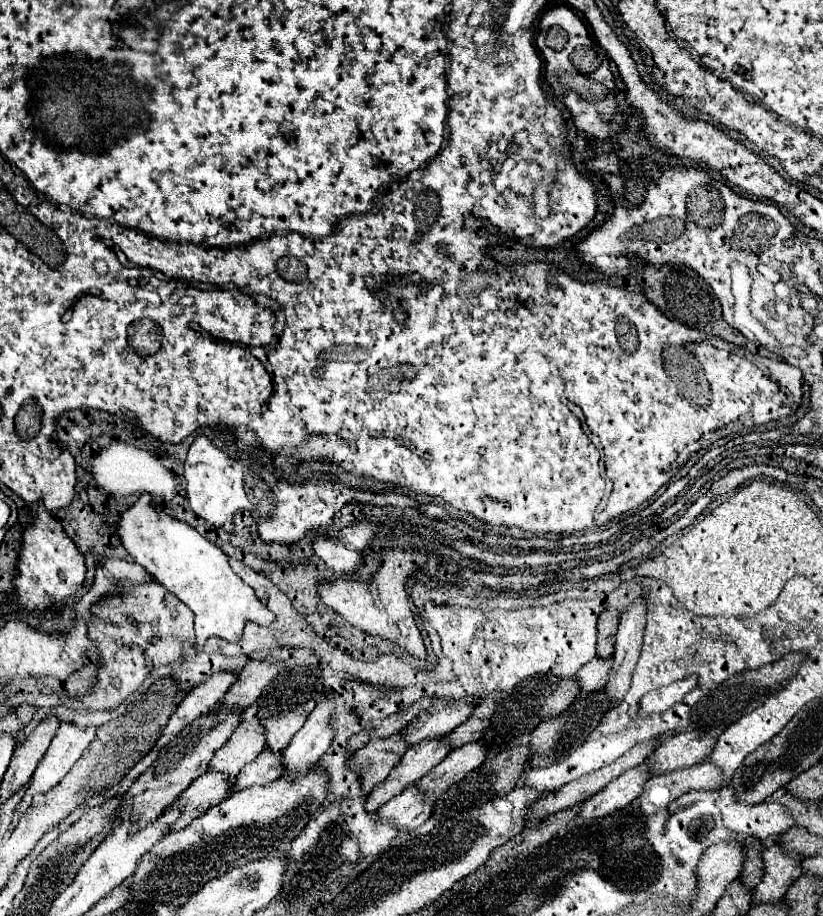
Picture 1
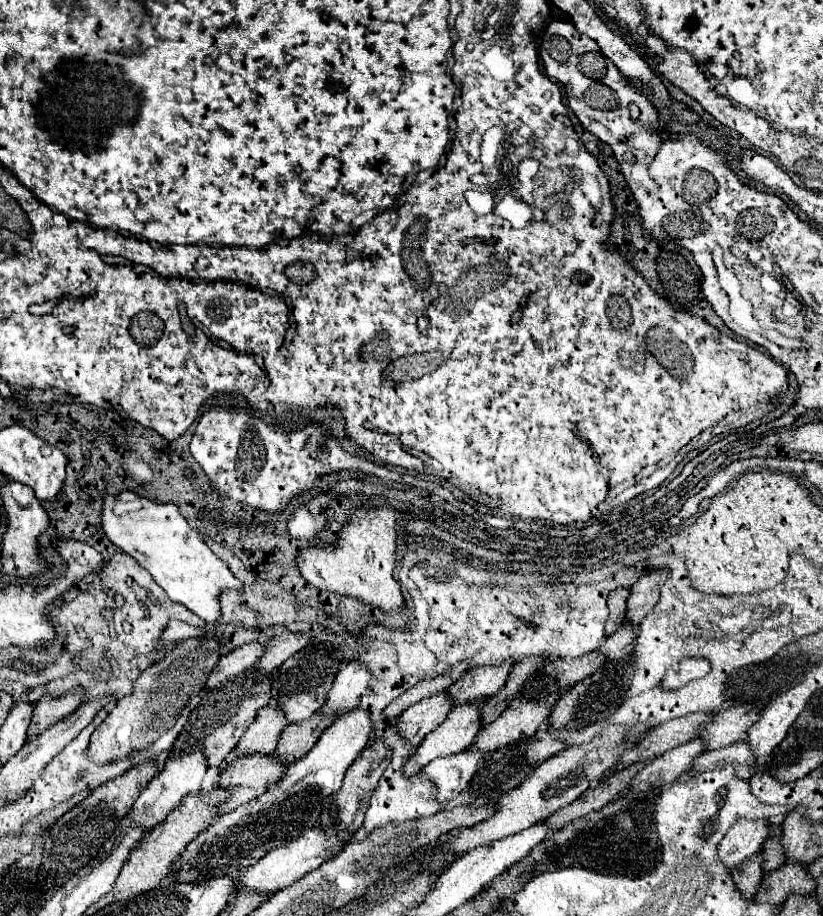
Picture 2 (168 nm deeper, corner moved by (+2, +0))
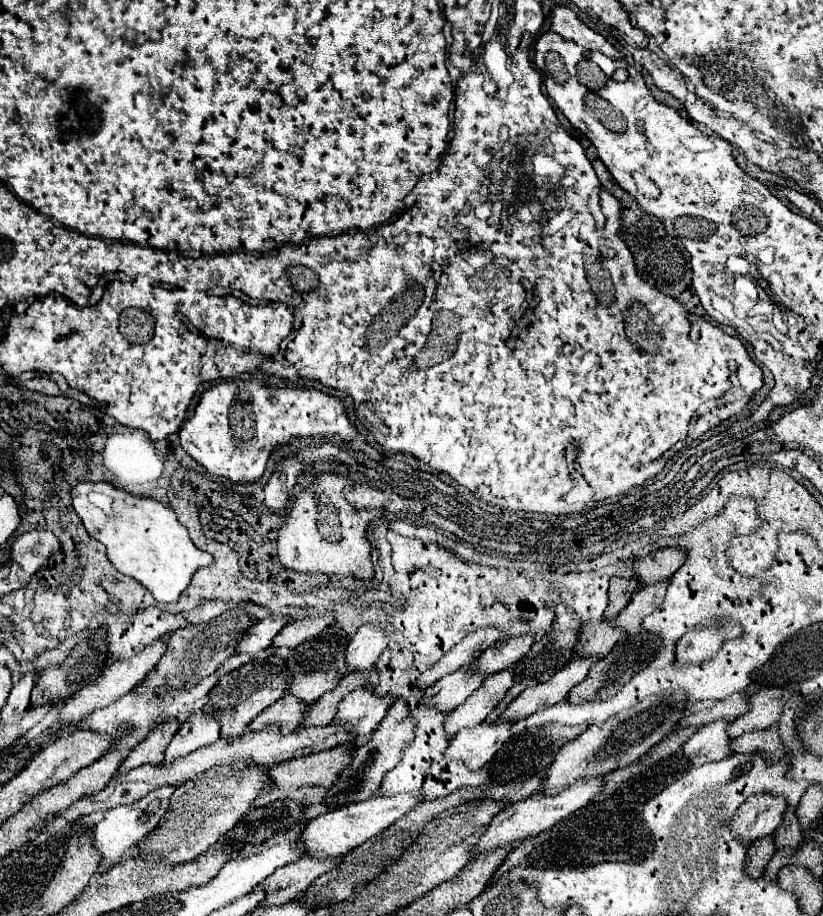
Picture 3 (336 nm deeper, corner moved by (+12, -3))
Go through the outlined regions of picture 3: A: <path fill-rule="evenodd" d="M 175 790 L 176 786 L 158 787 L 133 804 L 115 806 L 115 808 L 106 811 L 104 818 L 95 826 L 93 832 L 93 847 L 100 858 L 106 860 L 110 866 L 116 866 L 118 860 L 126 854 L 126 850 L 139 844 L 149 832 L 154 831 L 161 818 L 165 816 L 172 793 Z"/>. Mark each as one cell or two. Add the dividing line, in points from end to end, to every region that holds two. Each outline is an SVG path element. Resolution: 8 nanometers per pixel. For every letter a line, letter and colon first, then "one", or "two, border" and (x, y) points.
A: one

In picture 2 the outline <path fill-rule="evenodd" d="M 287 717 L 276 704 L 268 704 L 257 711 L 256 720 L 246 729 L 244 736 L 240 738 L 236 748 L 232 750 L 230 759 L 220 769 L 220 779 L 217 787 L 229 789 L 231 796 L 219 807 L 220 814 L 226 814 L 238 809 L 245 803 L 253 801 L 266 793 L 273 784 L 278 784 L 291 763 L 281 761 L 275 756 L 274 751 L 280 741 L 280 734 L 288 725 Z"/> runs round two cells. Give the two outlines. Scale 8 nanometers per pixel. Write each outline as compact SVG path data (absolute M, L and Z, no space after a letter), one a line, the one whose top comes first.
M268 704L257 711L256 720L246 729L230 757L274 754L280 734L288 725L287 717L276 704Z
M275 754L245 755L230 758L220 769L217 787L229 789L231 796L219 807L220 814L238 809L266 793L273 784L278 784L291 763L281 761Z

